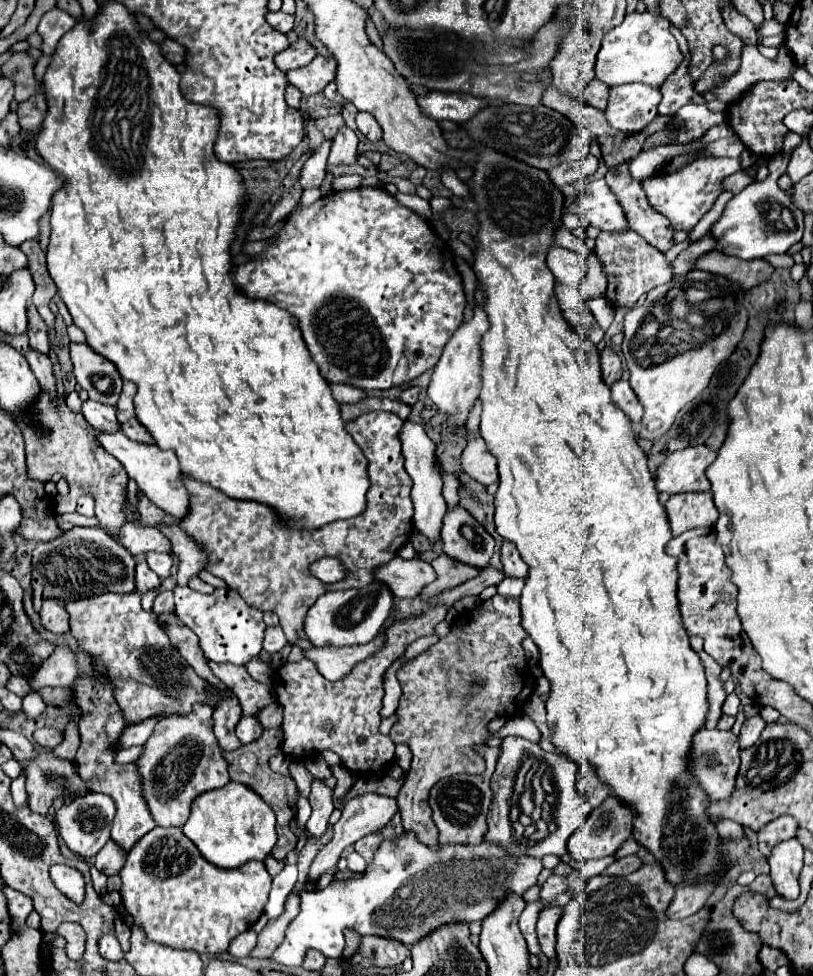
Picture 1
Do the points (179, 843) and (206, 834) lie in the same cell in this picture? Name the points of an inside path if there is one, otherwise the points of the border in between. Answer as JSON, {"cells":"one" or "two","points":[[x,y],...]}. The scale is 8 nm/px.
{"cells":"two","points":[[182,828],[187,838],[199,849],[202,857],[205,857],[206,861],[212,862],[220,869],[238,869],[245,865],[245,862],[263,861]]}

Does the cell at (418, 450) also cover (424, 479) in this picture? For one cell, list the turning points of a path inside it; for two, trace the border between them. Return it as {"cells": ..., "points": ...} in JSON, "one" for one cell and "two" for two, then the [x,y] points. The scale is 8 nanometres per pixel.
{"cells":"one","points":[[426,462]]}

